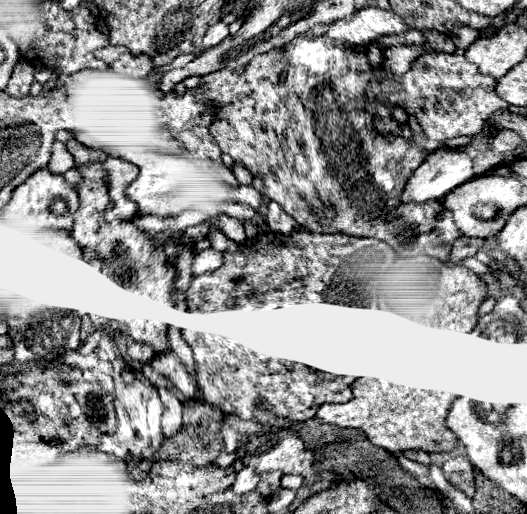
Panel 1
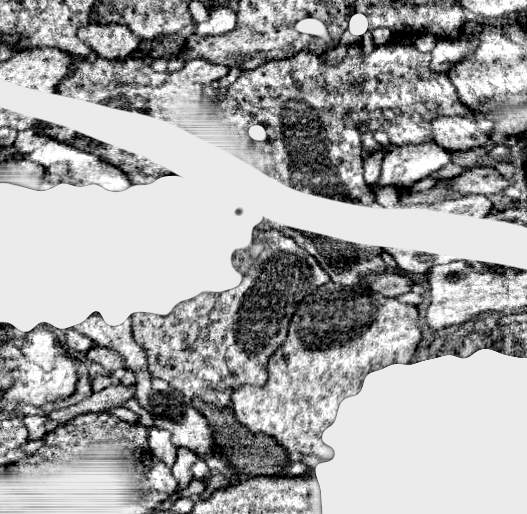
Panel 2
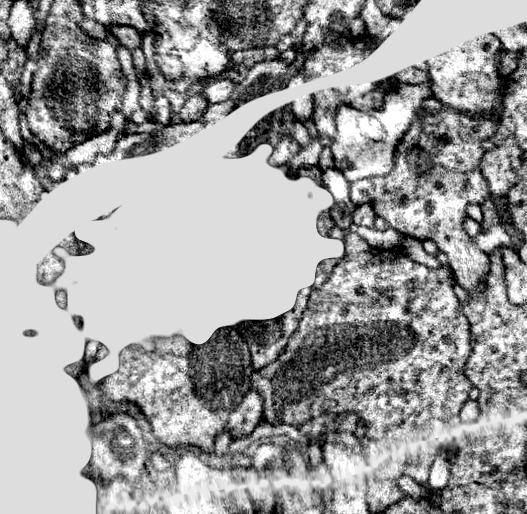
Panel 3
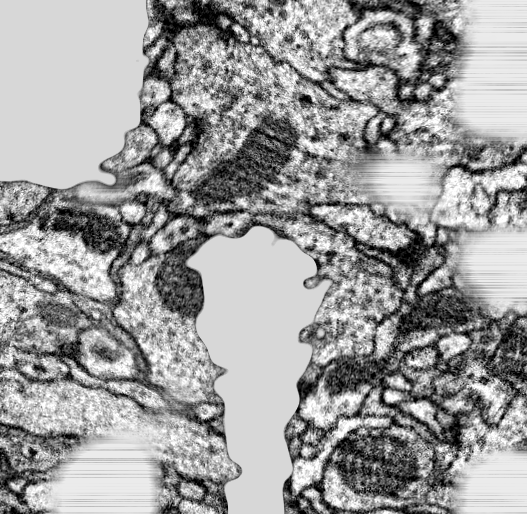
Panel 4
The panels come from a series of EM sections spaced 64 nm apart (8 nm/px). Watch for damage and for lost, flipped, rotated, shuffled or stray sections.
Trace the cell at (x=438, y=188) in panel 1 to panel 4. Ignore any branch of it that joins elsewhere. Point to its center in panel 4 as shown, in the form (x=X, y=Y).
(x=169, y=121)

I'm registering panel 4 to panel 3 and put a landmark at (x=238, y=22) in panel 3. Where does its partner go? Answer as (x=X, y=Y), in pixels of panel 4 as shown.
(x=522, y=357)

